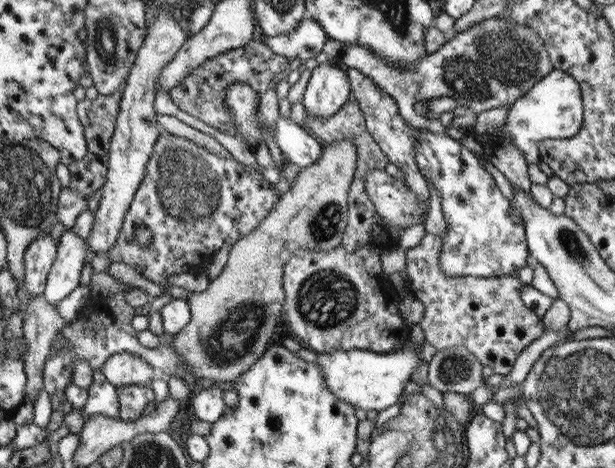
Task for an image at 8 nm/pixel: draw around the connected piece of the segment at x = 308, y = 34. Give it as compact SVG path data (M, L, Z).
M306 16L293 32L269 37L266 44L290 61L300 60L305 63L309 58L315 58L328 40L328 34L323 27L315 19Z

